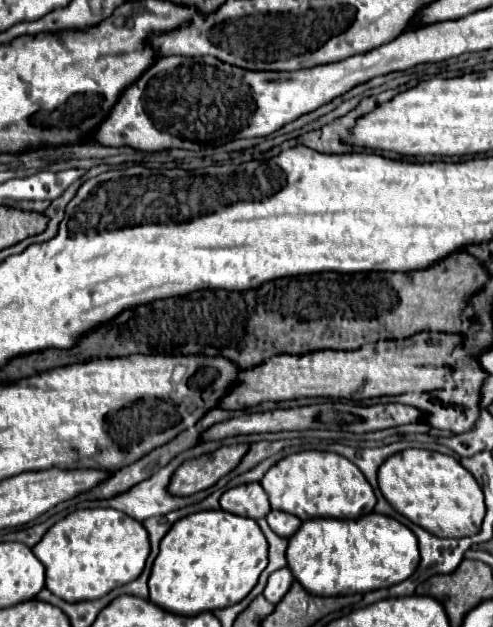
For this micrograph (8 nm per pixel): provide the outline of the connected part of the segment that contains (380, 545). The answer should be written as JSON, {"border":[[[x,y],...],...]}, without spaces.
{"border":[[[368,513],[358,519],[310,519],[290,537],[288,567],[306,591],[322,597],[344,593],[368,593],[408,579],[418,563],[418,541],[400,521]]]}

